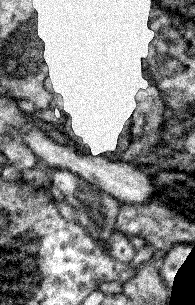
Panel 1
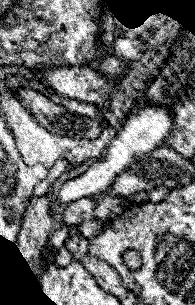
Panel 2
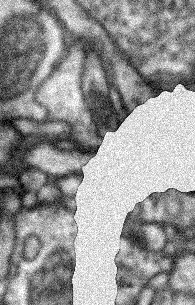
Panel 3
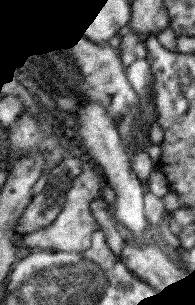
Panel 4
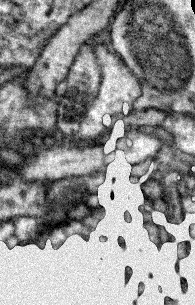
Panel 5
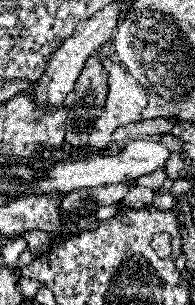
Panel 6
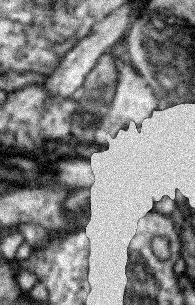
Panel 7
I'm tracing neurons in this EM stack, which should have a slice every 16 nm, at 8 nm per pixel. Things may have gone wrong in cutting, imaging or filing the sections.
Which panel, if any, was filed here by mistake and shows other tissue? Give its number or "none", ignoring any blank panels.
none

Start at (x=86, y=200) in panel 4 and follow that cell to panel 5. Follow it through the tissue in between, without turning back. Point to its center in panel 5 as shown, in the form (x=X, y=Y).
(x=119, y=88)

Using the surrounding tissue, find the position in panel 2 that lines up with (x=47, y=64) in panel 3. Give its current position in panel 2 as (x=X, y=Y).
(x=3, y=134)

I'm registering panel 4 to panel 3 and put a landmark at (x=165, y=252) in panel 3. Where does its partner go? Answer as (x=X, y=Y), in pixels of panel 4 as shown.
(x=144, y=52)

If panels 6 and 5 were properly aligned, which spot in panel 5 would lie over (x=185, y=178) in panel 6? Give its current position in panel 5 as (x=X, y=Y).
(x=176, y=169)

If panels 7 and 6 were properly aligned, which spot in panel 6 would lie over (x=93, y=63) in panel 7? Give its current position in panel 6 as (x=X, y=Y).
(x=81, y=65)

